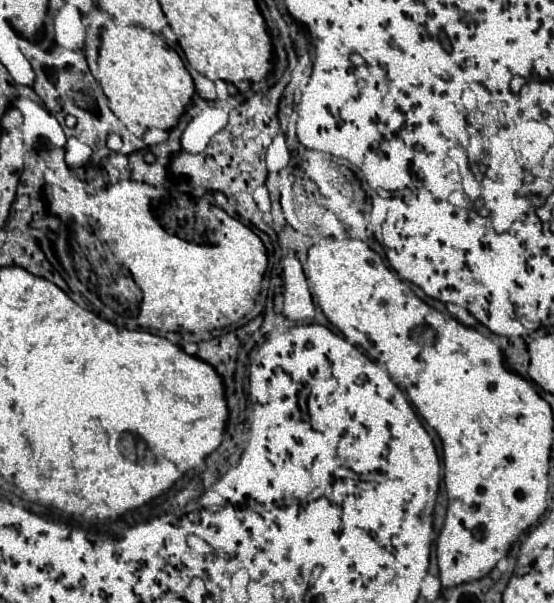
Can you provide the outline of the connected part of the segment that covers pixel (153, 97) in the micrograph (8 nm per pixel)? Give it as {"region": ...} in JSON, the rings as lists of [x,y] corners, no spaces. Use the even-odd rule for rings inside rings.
{"region":[[[104,26],[100,30],[98,68],[96,80],[110,100],[112,112],[124,114],[144,128],[168,130],[176,126],[194,92],[180,56],[158,34],[142,26]]]}

